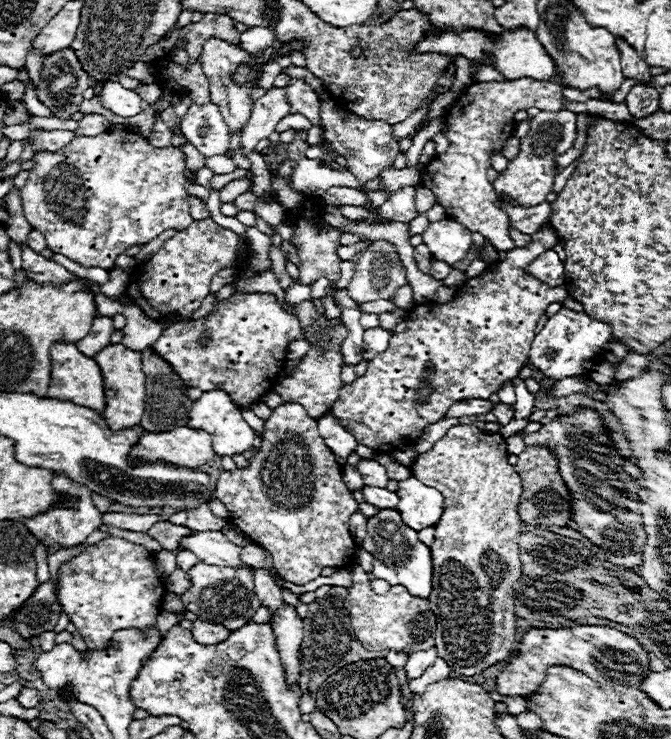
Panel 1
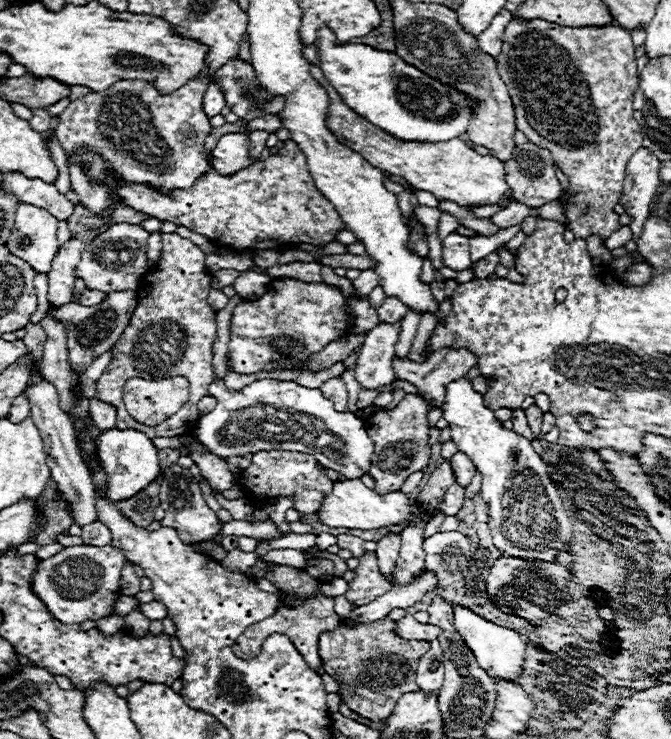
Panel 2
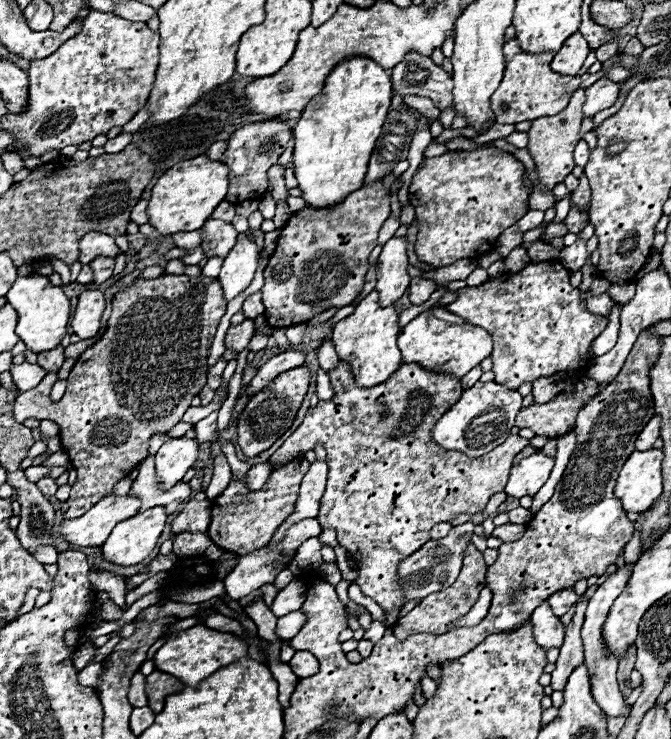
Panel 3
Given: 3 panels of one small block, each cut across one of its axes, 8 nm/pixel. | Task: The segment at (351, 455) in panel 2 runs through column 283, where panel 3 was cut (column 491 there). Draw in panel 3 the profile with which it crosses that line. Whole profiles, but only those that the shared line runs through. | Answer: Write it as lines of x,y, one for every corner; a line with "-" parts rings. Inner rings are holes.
476,382
464,390
460,400
448,410
432,428
432,440
444,450
458,450
470,458
478,458
500,446
514,426
514,418
520,412
522,396
518,390
510,390
496,382

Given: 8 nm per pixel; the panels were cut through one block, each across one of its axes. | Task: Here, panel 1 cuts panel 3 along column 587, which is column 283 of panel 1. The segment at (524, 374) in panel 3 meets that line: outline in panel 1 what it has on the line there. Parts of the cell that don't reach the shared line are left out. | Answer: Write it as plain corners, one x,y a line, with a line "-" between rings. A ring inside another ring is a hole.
236,292
230,298
218,302
216,308
200,320
170,324
154,342
152,350
172,366
172,370
184,380
188,388
198,388
202,392
224,390
236,406
246,408
258,402
278,382
274,376
278,374
278,364
286,362
286,346
304,338
300,320
288,314
276,300
278,298
274,294

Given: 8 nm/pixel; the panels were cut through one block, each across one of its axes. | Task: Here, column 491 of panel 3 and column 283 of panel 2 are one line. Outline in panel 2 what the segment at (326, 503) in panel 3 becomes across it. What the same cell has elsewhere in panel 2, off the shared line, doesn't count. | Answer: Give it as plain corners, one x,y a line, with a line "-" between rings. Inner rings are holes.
260,452
252,456
252,464
238,476
238,484
244,488
246,498
252,506
268,504
274,498
290,496
294,500
294,510
300,514
314,514
320,510
320,504
326,494
332,492
332,480
328,474
318,468
318,462
314,456
300,454
300,452

